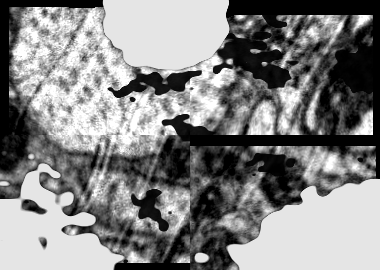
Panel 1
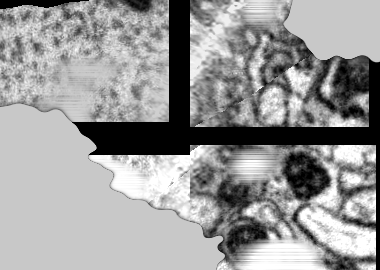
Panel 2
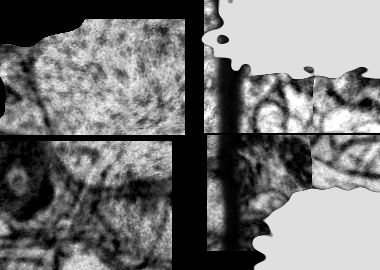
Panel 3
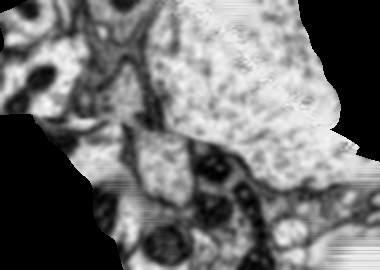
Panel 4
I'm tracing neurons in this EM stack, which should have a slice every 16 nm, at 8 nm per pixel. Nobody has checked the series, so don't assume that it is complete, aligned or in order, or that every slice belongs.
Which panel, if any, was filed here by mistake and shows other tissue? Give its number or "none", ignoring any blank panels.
none

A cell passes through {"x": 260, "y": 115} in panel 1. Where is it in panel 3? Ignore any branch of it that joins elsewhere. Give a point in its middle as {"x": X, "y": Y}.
{"x": 269, "y": 127}

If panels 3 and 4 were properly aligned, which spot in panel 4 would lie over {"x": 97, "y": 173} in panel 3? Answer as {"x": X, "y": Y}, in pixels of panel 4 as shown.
{"x": 157, "y": 56}

